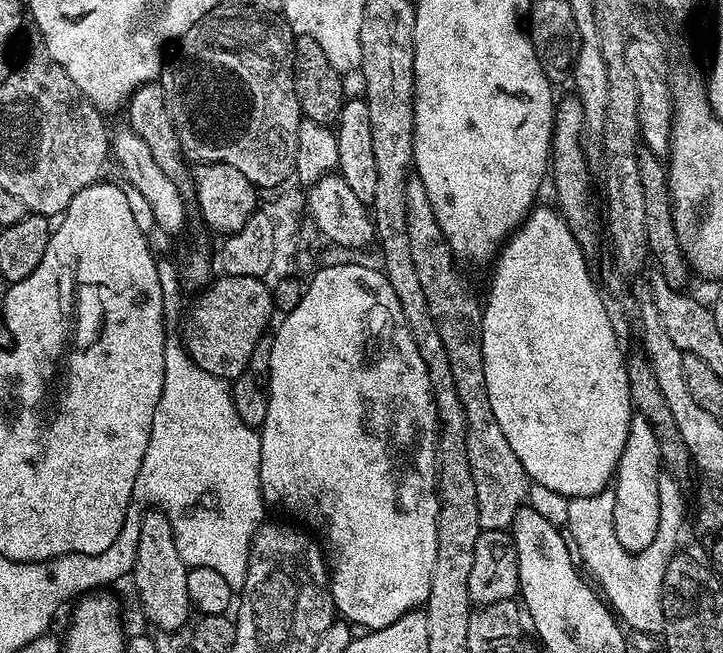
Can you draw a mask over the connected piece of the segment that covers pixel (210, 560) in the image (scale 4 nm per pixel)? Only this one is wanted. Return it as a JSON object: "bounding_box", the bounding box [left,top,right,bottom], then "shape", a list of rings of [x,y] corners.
{"bounding_box":[132,334,266,586],"shape":[[[172,334],[165,335],[162,398],[158,398],[158,410],[154,410],[154,426],[150,430],[146,458],[142,458],[142,470],[138,470],[132,498],[137,505],[148,504],[144,506],[162,509],[172,523],[178,558],[182,558],[189,568],[210,566],[210,570],[218,570],[226,582],[234,586],[243,585],[252,539],[265,519],[266,505],[260,489],[261,462],[259,431],[246,426],[246,422],[238,418],[229,381],[206,374],[206,370],[189,358],[177,337],[175,340]]]}

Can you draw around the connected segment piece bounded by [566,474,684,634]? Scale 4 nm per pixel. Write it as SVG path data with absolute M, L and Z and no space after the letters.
M661 475L658 482L658 532L654 534L654 542L650 542L644 552L628 552L622 542L618 542L618 534L614 534L614 494L611 490L602 491L597 496L574 496L567 501L566 532L571 547L579 563L588 567L587 575L593 581L597 580L595 583L603 599L625 629L663 633L662 582L670 558L677 555L676 543L680 540L680 527L684 524L684 498L676 484L679 484L677 477Z

